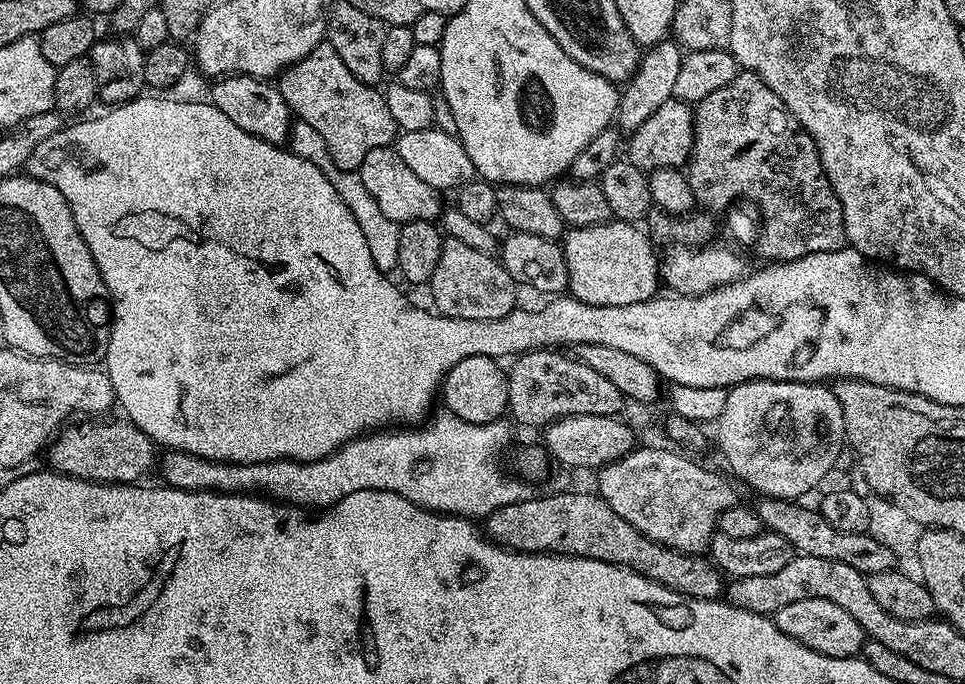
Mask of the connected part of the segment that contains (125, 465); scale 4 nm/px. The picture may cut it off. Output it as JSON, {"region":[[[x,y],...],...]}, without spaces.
{"region":[[[84,418],[81,424],[72,422],[61,427],[47,445],[47,467],[64,476],[95,480],[97,484],[134,484],[143,481],[143,476],[151,468],[153,471],[157,467],[157,445],[137,424],[127,418],[119,419],[108,421],[108,418]]]}

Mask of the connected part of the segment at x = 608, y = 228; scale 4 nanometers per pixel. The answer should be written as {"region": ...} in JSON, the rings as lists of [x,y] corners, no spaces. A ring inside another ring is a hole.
{"region":[[[610,218],[598,226],[568,228],[562,240],[566,270],[568,271],[567,291],[575,298],[590,306],[630,306],[630,302],[646,302],[657,295],[662,284],[662,264],[655,256],[654,245],[648,239],[647,231],[640,232],[635,223]]]}

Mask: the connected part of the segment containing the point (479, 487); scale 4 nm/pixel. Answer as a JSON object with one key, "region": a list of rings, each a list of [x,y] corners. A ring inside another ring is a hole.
{"region":[[[447,410],[438,412],[419,426],[373,430],[357,436],[321,460],[271,460],[261,464],[227,464],[217,460],[207,460],[189,452],[168,450],[163,453],[159,461],[158,472],[164,475],[163,483],[169,488],[221,494],[264,493],[273,501],[305,510],[327,510],[333,504],[337,504],[342,497],[362,490],[393,492],[418,505],[419,508],[427,508],[430,512],[465,518],[477,518],[476,516],[487,518],[494,510],[502,510],[502,506],[510,506],[529,499],[530,492],[519,475],[504,476],[504,451],[512,440],[513,428],[507,419],[501,418],[489,424],[471,424],[458,418],[453,412]]]}

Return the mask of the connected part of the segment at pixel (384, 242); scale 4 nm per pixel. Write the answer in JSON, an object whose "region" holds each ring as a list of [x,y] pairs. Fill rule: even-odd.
{"region":[[[297,119],[293,123],[290,150],[298,158],[306,158],[306,162],[314,162],[314,166],[318,166],[318,170],[322,170],[322,174],[326,174],[326,178],[330,178],[334,190],[338,190],[338,198],[342,198],[342,202],[346,202],[350,214],[354,214],[354,218],[358,218],[358,226],[362,226],[362,235],[366,238],[366,246],[370,246],[370,258],[374,258],[374,266],[378,266],[378,270],[382,273],[395,273],[398,269],[400,225],[395,224],[390,218],[386,218],[386,214],[382,214],[378,202],[374,202],[370,190],[366,190],[359,171],[347,172],[337,166],[330,158],[330,150],[322,139],[322,134],[318,134],[318,130],[314,130],[314,126],[310,126],[310,122],[305,120]]]}

